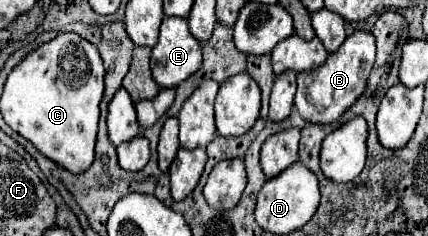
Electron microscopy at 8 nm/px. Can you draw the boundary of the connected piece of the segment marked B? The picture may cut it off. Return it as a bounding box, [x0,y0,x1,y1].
[294,31,374,123]

